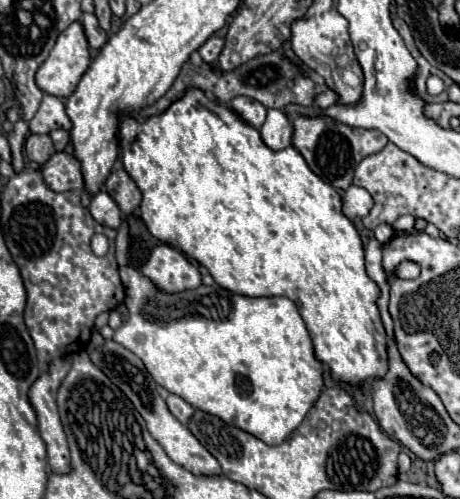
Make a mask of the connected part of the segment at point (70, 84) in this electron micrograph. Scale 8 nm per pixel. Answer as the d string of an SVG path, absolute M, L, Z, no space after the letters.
M75 21L65 31L61 31L49 57L39 67L37 85L45 93L67 99L75 91L89 63L91 63L89 43L83 25Z

